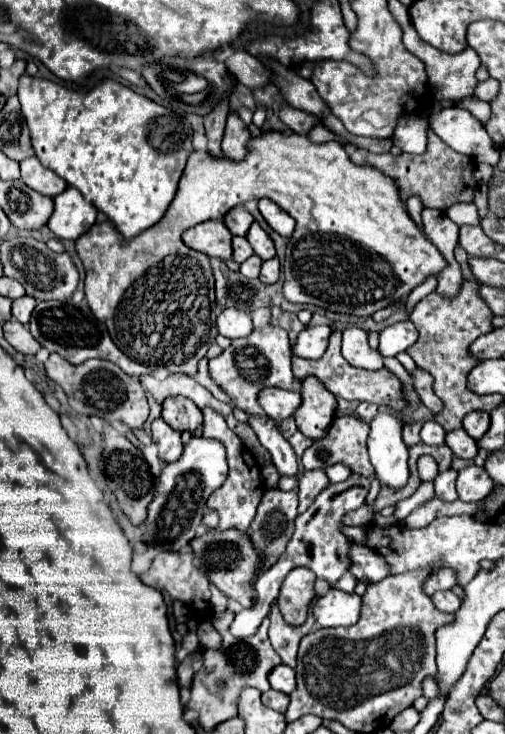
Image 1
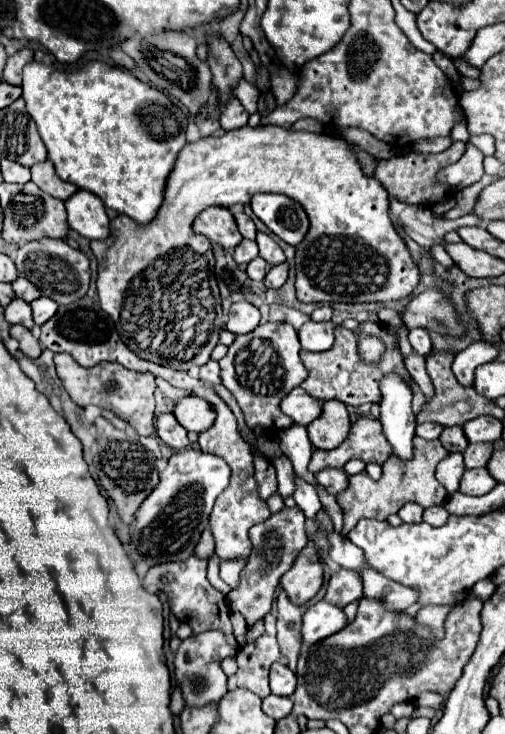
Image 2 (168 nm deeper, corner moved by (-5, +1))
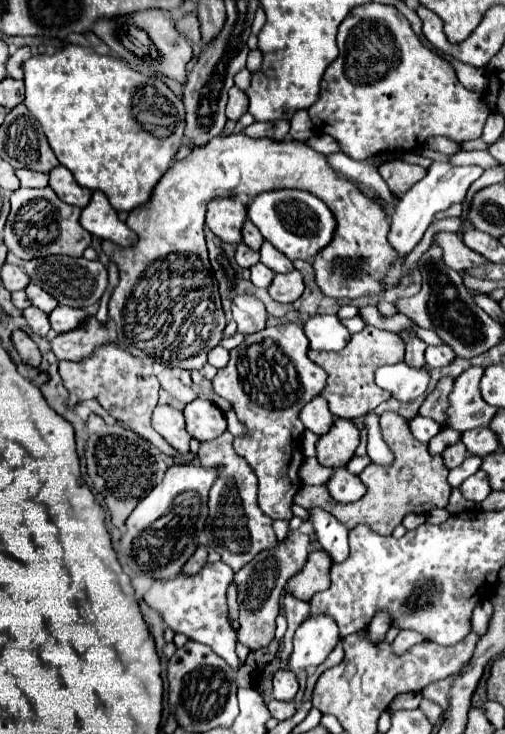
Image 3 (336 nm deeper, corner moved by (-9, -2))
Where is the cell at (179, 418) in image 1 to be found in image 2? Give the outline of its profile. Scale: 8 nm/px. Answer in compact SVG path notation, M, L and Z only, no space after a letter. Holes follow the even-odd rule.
M193 394L181 398L175 404L173 414L185 430L197 432L197 434L211 428L215 422L215 410L211 408L211 404L207 404L207 400Z

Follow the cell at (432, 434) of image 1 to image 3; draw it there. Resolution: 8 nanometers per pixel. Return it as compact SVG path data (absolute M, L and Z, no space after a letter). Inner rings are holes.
M421 415L413 417L413 419L409 421L409 427L411 427L415 439L419 439L421 443L429 443L431 437L435 437L435 435L441 431L441 425L439 425L439 423L435 423L433 419L421 417Z

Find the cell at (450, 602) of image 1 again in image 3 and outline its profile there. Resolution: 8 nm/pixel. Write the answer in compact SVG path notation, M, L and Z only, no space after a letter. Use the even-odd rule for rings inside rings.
M405 629L405 631L401 631L397 637L395 637L395 641L393 641L393 651L397 653L397 655L401 655L403 651L407 651L411 645L415 645L415 643L423 643L423 641L427 641L421 633L417 633L417 631L413 631L413 629Z

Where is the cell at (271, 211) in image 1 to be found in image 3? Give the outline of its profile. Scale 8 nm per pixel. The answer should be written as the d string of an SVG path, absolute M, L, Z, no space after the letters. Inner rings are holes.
M279 189L271 193L259 193L247 207L249 219L257 225L261 235L277 247L281 253L285 253L291 261L293 259L307 259L313 257L317 251L321 251L333 235L335 219L331 211L319 203L315 195L309 195L305 191L295 189Z

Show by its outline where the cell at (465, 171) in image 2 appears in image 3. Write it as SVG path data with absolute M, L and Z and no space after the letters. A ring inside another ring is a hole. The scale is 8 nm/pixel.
M421 149L418 154L432 159L432 164L427 171L427 175L415 183L403 197L397 199L397 205L391 213L391 231L389 231L389 243L393 249L397 249L399 255L409 253L423 237L427 227L433 221L433 215L437 211L447 209L453 203L463 203L465 193L473 181L477 181L483 175L483 169L477 165L465 165L465 167L453 167L448 156L437 153L431 149ZM445 166L445 169L442 167ZM443 169L443 170L442 170Z

